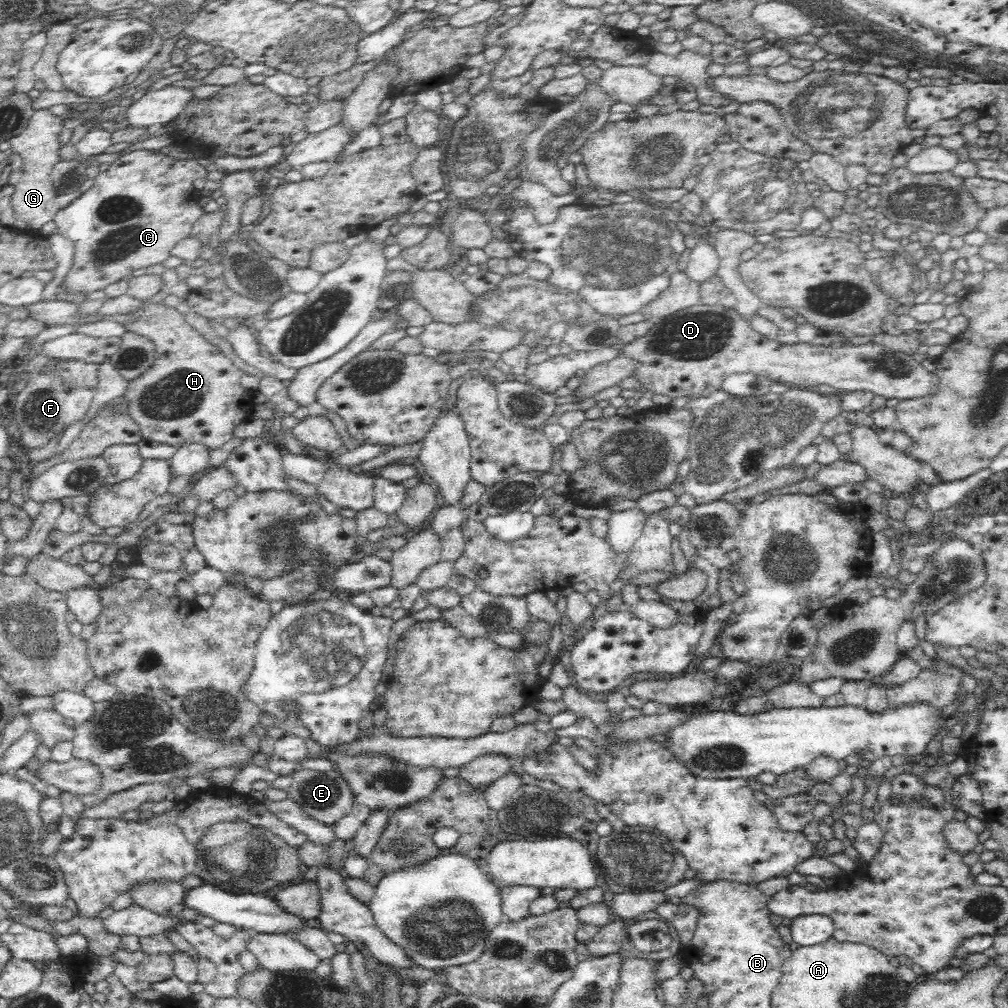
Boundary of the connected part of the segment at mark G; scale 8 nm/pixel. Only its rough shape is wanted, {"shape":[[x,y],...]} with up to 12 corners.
{"shape":[[36,111],[11,148],[23,158],[14,217],[41,230],[60,211],[51,173],[63,120]]}

